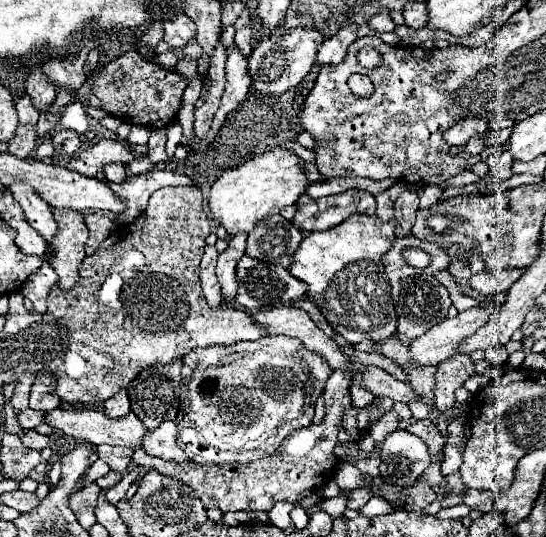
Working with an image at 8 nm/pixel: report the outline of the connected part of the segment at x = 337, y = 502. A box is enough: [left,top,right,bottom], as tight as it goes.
[322,495,346,517]

